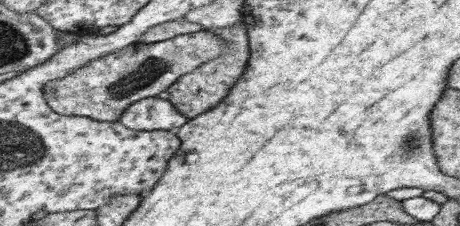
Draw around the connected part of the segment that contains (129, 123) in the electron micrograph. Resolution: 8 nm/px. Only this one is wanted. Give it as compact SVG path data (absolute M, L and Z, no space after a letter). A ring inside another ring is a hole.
M149 97L139 100L137 104L131 105L125 115L121 117L127 127L136 130L176 130L187 123L186 117L169 100Z

